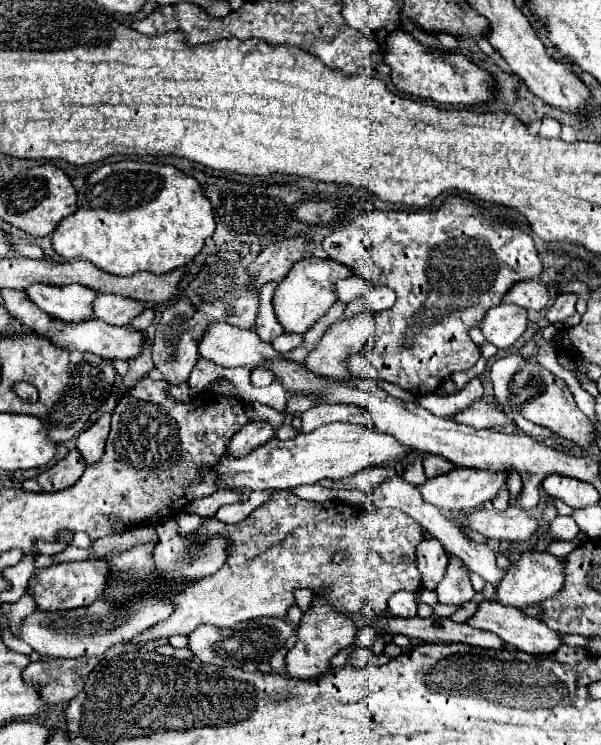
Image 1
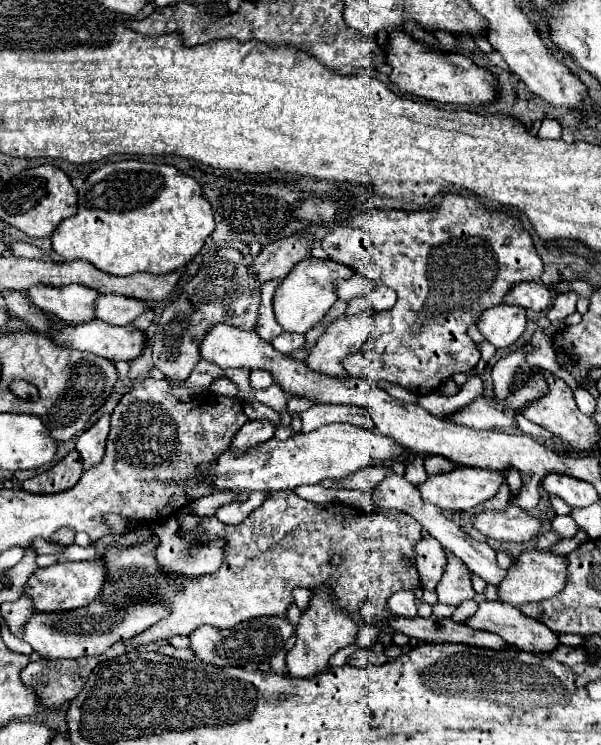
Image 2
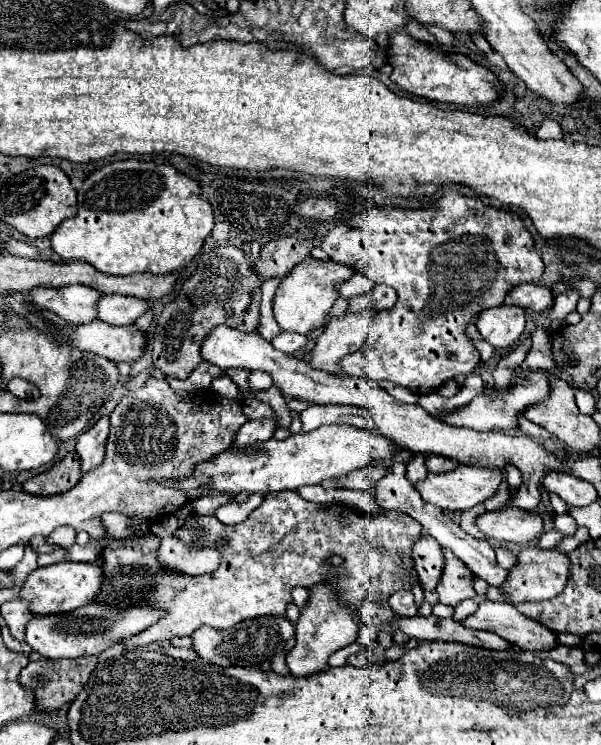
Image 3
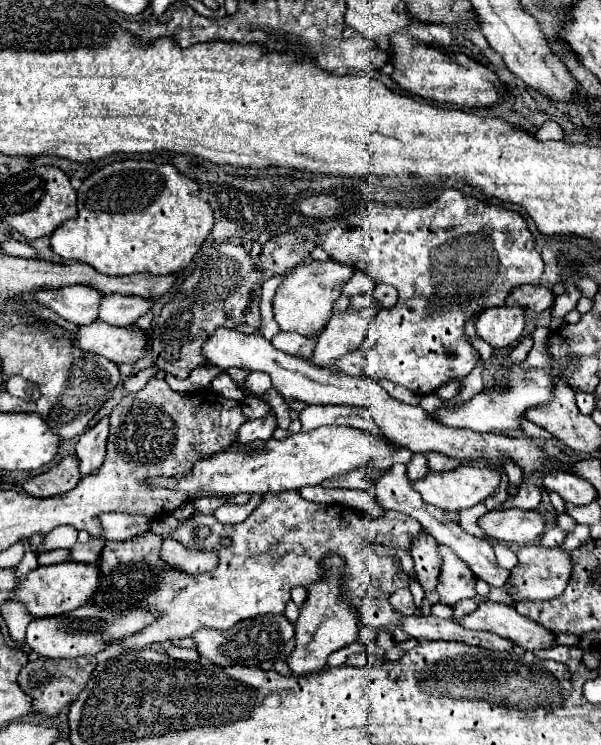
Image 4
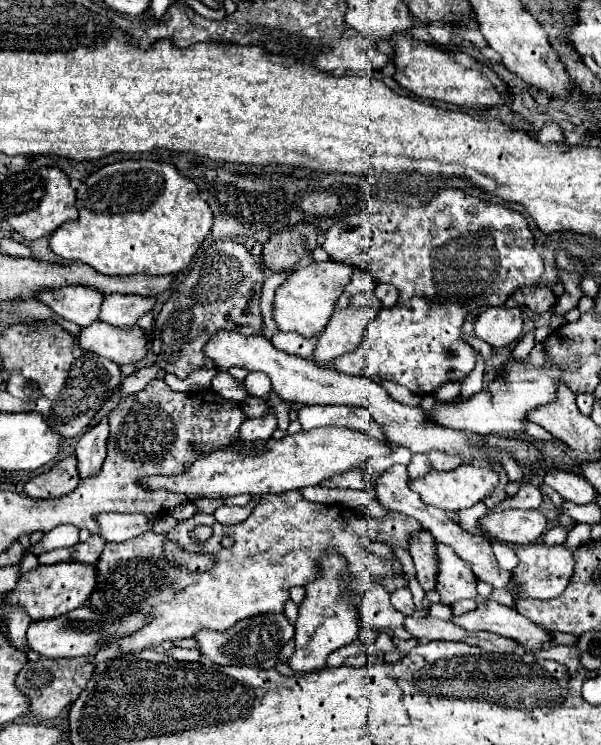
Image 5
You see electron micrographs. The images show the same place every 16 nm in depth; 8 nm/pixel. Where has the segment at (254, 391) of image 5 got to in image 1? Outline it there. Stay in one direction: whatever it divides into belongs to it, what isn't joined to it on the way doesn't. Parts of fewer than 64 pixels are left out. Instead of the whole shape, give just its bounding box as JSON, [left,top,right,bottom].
[252,370,274,388]

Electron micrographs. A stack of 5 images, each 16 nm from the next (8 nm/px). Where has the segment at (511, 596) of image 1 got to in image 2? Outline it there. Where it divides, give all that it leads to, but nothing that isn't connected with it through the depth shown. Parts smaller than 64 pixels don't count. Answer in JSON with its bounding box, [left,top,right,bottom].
[500,548,568,606]

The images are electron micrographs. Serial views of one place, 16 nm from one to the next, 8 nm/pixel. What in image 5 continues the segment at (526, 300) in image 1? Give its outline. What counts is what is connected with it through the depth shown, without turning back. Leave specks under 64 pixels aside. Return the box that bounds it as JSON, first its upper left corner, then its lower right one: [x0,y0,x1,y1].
[506,286,556,314]

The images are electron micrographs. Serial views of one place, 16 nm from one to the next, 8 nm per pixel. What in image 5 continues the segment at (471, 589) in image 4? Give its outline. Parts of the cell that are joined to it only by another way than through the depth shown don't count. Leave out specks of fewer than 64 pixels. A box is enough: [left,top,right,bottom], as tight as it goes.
[436,542,478,604]

